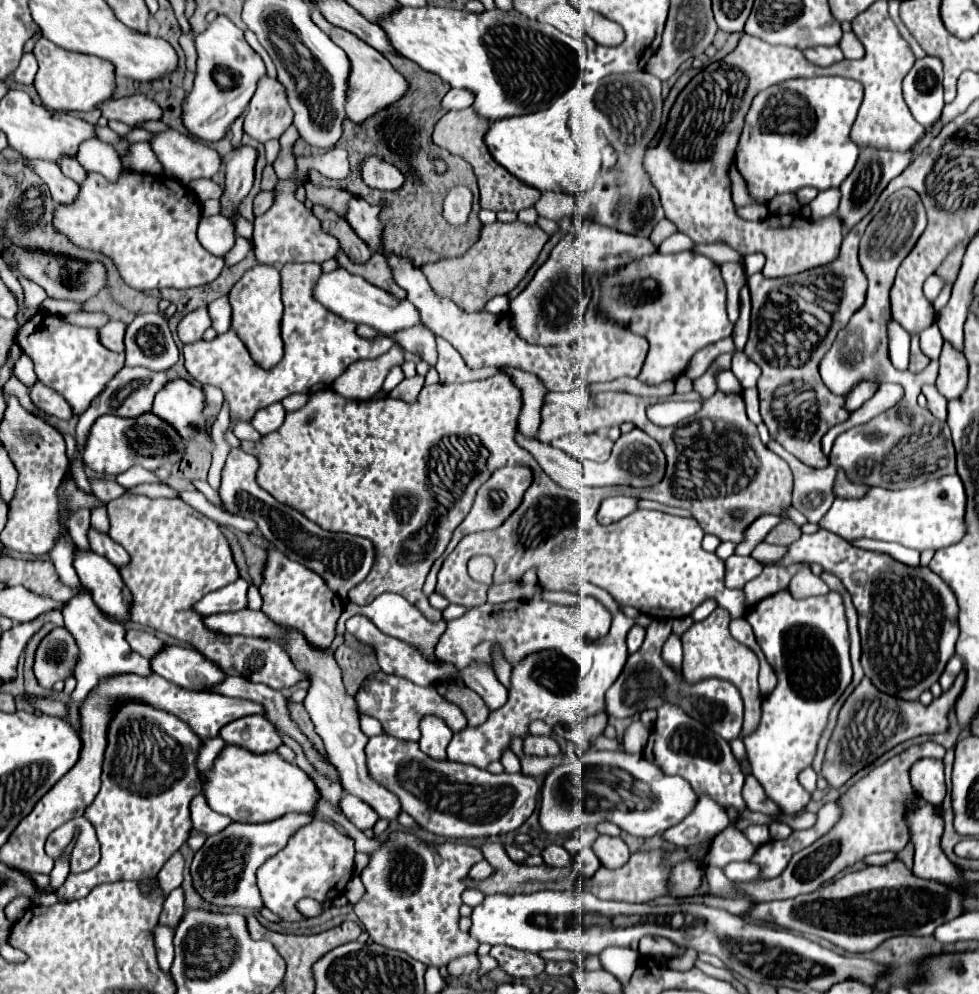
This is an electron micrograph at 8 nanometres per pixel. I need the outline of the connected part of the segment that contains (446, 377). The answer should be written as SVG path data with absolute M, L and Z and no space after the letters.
M436 337L438 343L438 363L436 371L440 375L440 383L466 383L466 381L480 381L494 377L496 373L504 373L500 367L482 367L482 369L468 369L460 353L442 337Z

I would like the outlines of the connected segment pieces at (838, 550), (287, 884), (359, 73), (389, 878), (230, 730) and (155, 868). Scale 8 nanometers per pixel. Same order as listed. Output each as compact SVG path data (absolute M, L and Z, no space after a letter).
M818 529L812 535L802 535L794 543L790 543L786 555L774 565L784 567L792 563L818 563L824 567L824 571L836 575L844 583L844 587L852 595L854 607L858 609L860 617L858 621L862 629L862 667L866 677L878 691L904 701L918 701L920 695L940 679L948 659L954 655L954 645L960 631L956 597L952 589L934 571L930 571L928 567L908 567L888 555L854 547L842 537L824 529Z
M314 817L312 823L304 825L296 831L282 853L268 859L256 873L258 889L264 905L274 911L282 921L298 923L306 917L298 911L298 901L304 897L326 901L342 895L346 891L348 881L354 873L354 839L342 831L338 831L330 821Z
M320 11L312 13L312 21L338 45L346 51L350 63L352 63L352 71L350 71L350 89L348 89L348 119L362 125L364 121L368 121L372 115L376 115L378 111L394 105L396 101L400 101L404 97L404 93L408 93L408 81L392 67L392 63L388 63L388 59L376 51L374 47L370 47L368 43L364 43L362 39L358 39L354 33L348 33L346 29L340 29L332 23L328 23Z
M392 833L388 843L372 853L368 867L360 873L366 895L354 905L354 913L374 943L404 951L426 965L446 967L448 961L478 949L476 939L460 933L458 909L462 905L460 895L466 889L462 879L482 859L482 851L474 845L426 845L410 833Z
M246 715L220 729L220 737L228 745L246 747L254 753L270 753L282 745L278 729L264 715Z
M128 703L120 707L116 719L112 721L112 727L108 729L108 747L104 755L100 793L84 813L84 817L96 829L102 857L94 869L82 875L68 875L64 885L56 891L58 901L80 899L90 893L94 885L122 879L142 881L142 889L148 891L148 879L156 877L162 865L172 857L172 853L178 851L182 843L186 843L186 839L190 837L192 821L188 807L192 797L196 797L196 793L202 793L200 773L196 767L200 747L200 737L192 733L192 729L178 717L140 703Z

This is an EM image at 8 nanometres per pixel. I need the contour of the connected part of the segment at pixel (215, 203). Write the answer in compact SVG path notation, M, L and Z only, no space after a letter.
M207 199L200 203L200 208L203 215L212 216L212 215L220 214L221 203L220 200Z

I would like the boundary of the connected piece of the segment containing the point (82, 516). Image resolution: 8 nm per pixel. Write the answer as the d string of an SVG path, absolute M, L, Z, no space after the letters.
M80 509L68 521L68 531L78 545L78 549L90 549L88 545L88 529L90 529L90 511Z

